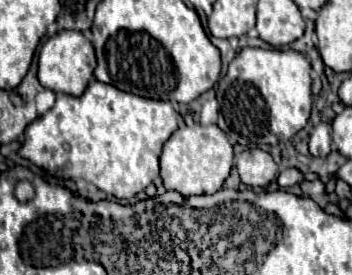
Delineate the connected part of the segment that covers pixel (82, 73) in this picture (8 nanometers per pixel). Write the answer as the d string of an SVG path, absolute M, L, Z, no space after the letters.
M62 31L46 41L38 55L38 81L42 87L54 93L66 93L80 97L86 91L86 85L94 73L96 57L92 43L80 31Z

